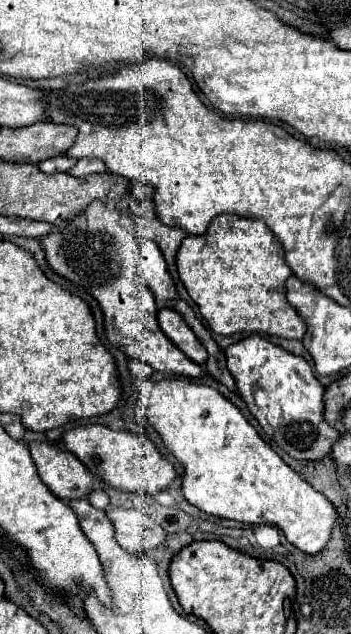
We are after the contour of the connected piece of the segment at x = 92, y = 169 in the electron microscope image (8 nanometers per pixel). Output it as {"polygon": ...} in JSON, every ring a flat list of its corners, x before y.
{"polygon":[[77,160,75,168,71,170,73,176,89,176,99,172,105,172,105,164,101,160]]}

